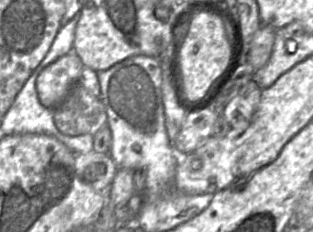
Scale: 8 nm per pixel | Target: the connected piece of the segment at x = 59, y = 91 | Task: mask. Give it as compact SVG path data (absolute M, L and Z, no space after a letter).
M73 51L48 65L36 81L40 103L49 109L56 108L78 83L83 67Z

